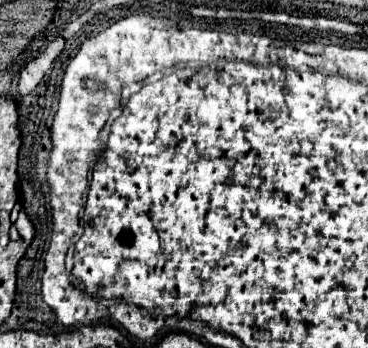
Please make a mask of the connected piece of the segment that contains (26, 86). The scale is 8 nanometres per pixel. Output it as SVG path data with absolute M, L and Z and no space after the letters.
M58 36L56 40L52 40L48 44L48 48L38 58L34 58L32 62L26 64L26 68L20 74L20 82L18 82L18 94L20 96L30 94L38 86L38 82L44 78L44 74L52 68L56 56L62 52L64 42L66 42L66 38L64 36Z

